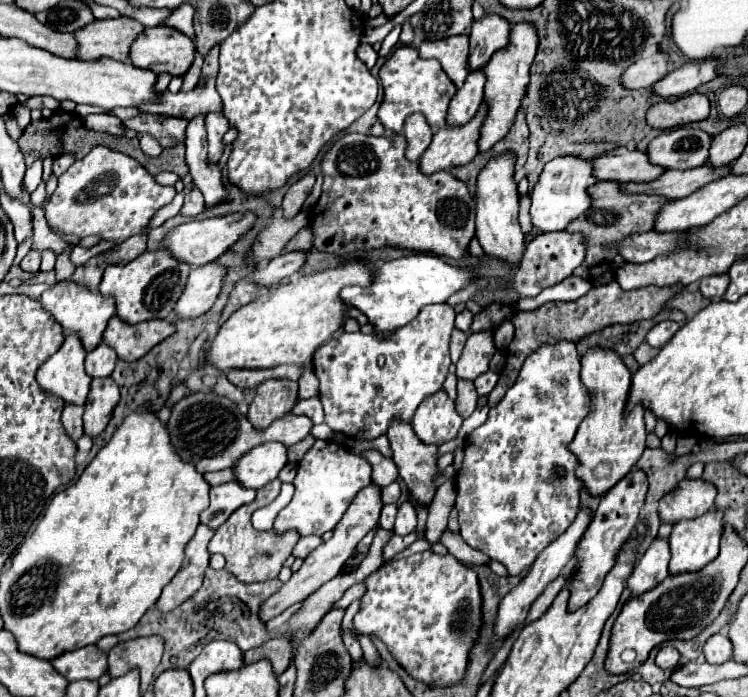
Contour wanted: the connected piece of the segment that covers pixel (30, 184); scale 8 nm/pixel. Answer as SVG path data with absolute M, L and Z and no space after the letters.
M36 159L28 169L26 169L26 179L24 185L28 189L28 193L42 181L42 159Z

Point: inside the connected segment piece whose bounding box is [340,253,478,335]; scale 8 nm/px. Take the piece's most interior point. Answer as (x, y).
(401, 288)

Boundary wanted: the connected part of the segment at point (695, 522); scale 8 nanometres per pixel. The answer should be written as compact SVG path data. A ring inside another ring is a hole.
M710 511L698 519L684 519L670 533L670 575L696 573L714 561L720 549L722 513Z

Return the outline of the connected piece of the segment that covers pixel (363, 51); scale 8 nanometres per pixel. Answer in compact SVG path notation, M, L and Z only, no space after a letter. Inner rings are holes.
M362 43L362 45L358 47L358 57L360 57L364 63L368 63L368 67L372 69L374 63L376 63L376 59L378 59L378 53L372 49L372 45Z

